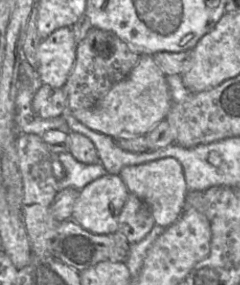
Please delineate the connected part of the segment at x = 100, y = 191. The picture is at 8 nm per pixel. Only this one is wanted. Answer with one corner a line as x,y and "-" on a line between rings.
107,173
78,191
71,220
94,234
116,233
128,194
120,176

